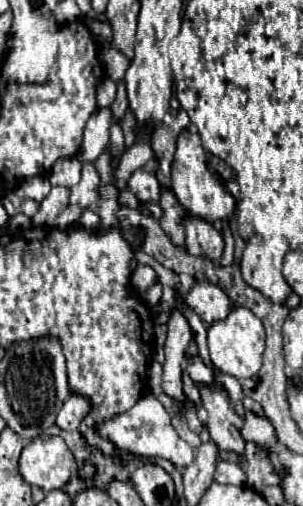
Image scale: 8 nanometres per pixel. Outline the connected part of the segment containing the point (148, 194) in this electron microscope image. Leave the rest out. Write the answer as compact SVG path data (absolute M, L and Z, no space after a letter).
M137 169L131 175L129 189L143 203L159 203L159 199L161 199L161 185L159 185L159 181L155 179L155 175L151 175L151 173L143 171L143 169Z

